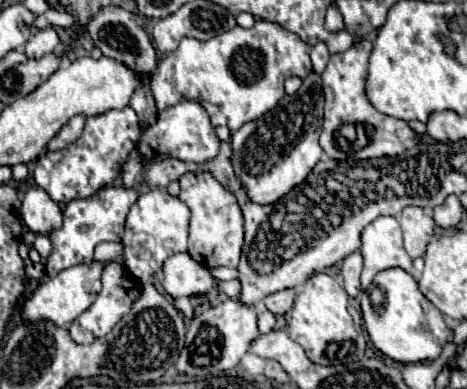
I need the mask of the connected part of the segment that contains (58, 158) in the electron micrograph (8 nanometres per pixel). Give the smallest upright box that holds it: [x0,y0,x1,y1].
[33,106,139,204]

